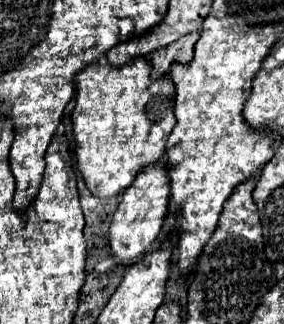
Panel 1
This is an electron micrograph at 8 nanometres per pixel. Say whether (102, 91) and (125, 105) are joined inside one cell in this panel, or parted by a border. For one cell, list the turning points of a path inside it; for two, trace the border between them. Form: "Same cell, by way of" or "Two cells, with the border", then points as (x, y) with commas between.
Same cell, by way of (117, 80), (129, 86)

